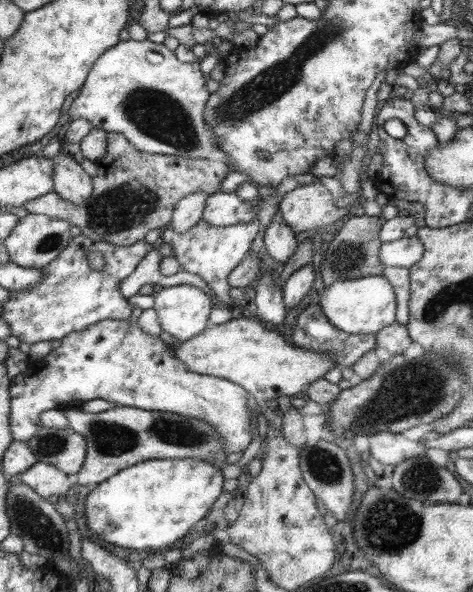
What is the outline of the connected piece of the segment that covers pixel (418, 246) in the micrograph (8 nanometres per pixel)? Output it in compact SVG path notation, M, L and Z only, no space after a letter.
M418 237L383 243L379 250L379 259L386 266L412 268L424 254L424 244Z

